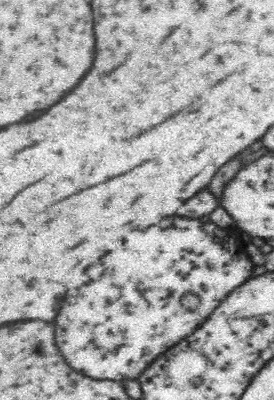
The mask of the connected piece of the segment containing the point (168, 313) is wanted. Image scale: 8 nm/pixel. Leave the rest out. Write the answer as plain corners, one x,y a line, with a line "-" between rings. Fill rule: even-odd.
167,217
163,221
159,221
157,225
137,233
137,235
129,235
129,239
125,239
123,247
127,251
123,253
115,253
115,259
111,261
111,269
107,275
103,275
99,281
91,281
89,285
85,285
83,289
73,289
71,295
67,299
63,299
61,303
61,311
59,311
59,317
55,319
55,339
57,339
57,345
63,353
63,357
67,359
67,363
91,377
91,379
111,379
117,383
122,383
126,380
139,382
139,377
151,367
151,364
155,363
157,359
162,358
162,353
170,350
170,347
177,345
183,341
183,338
188,338
198,327
201,327
206,319
215,311
215,308
221,303
227,295
229,295
236,287
242,286
249,278
251,278
251,271
254,269
253,262
251,262
250,253
247,251
249,245
252,245
250,240
244,239
243,231
239,228
233,227
220,227
214,222
203,223
196,219
181,219
181,217
-
185,293
195,293
199,295
199,305
197,309
183,309
181,307
181,299

